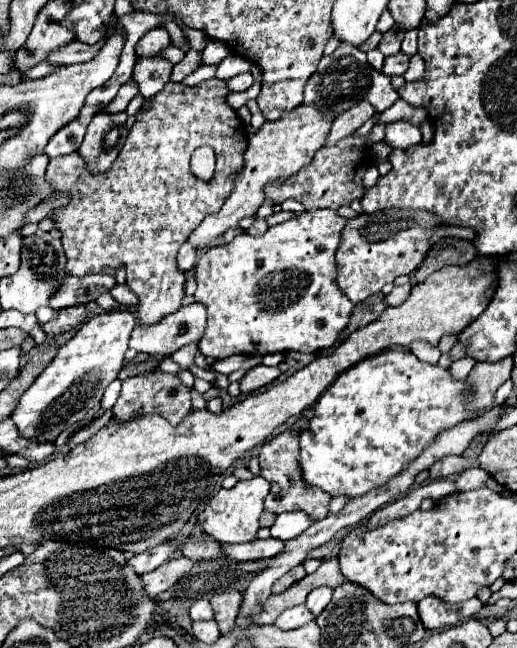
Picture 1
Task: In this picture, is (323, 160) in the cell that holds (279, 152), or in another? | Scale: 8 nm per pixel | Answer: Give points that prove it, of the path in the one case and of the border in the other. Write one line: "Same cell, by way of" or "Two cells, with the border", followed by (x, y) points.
Two cells, with the border (255, 219), (257, 211), (265, 201), (265, 186), (275, 180), (287, 179), (295, 175), (300, 169), (303, 169), (312, 162), (318, 149), (325, 146)

